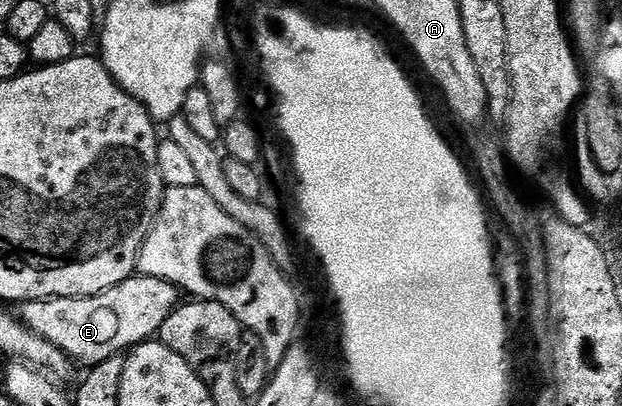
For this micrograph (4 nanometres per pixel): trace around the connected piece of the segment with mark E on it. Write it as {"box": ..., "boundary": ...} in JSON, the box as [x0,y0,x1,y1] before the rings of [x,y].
{"box":[20,275,180,369],"boundary":[[[139,275],[130,276],[120,285],[108,289],[92,297],[60,297],[59,299],[27,299],[20,307],[20,318],[27,327],[33,329],[44,341],[56,345],[71,361],[78,363],[82,369],[100,365],[100,361],[108,361],[108,357],[122,355],[144,343],[153,340],[161,332],[164,321],[180,305],[180,288],[175,283],[169,283],[156,277]]]}

